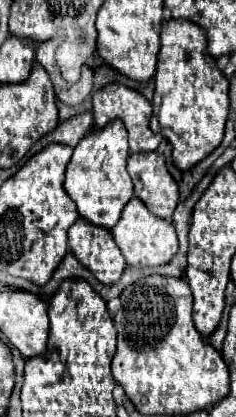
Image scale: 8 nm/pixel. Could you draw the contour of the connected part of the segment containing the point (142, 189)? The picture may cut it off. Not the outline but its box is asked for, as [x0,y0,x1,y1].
[128,151,178,219]

